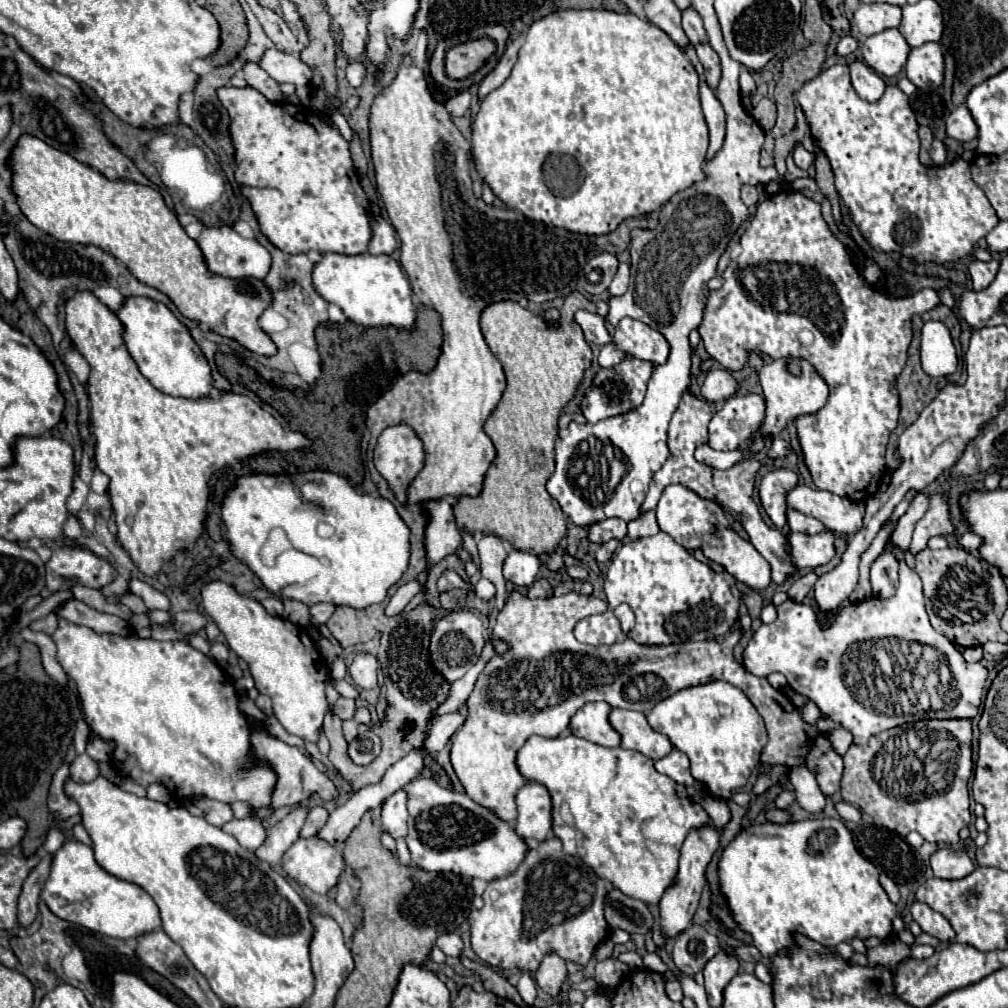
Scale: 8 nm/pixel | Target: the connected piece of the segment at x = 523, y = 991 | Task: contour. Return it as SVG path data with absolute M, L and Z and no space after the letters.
M529 971L521 973L521 979L517 983L517 991L521 995L521 999L531 1007L535 1001L535 981Z

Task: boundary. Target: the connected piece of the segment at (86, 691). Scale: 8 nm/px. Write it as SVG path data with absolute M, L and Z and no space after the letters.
M63 621L59 625L59 629L53 633L53 641L57 645L57 661L59 665L67 671L67 675L75 681L77 685L77 691L79 691L79 699L81 699L81 705L83 705L83 713L85 713L85 719L89 723L89 729L101 737L101 739L109 739L115 743L115 761L121 761L123 763L133 763L133 767L123 767L123 771L127 775L133 777L133 781L137 781L139 785L147 787L149 783L163 783L169 793L173 797L209 797L209 799L215 799L215 801L221 801L221 803L231 803L231 801L249 801L253 807L255 807L255 817L267 817L271 813L271 809L267 807L269 805L269 797L271 797L271 791L275 787L275 773L267 767L261 767L253 761L251 753L249 753L249 733L251 733L251 723L247 721L241 711L239 711L239 694L236 691L233 679L207 655L203 655L201 651L193 649L191 645L187 643L181 643L181 641L155 641L155 639L141 639L137 637L135 633L129 633L129 635L105 635L105 633L95 633L93 629L87 629L87 627L81 627L81 625L73 625L73 623L67 623Z

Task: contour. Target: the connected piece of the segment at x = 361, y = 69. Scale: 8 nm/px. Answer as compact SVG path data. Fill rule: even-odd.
M351 61L347 67L347 79L353 87L359 87L365 81L367 73L369 73L369 67L365 61Z

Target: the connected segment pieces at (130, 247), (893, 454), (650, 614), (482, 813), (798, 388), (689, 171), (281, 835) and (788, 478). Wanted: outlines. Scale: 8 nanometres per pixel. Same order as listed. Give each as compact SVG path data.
M23 133L17 139L17 145L11 149L7 167L11 169L13 181L11 189L17 197L17 205L21 207L23 215L39 229L49 233L51 237L59 241L69 243L83 243L83 245L95 245L113 257L117 257L121 263L129 267L133 277L137 277L141 283L159 289L165 293L177 309L203 325L209 325L211 331L239 341L245 349L257 353L257 355L273 355L277 351L275 343L269 339L269 335L257 325L257 317L261 311L271 303L271 293L263 285L263 281L247 277L247 279L227 279L213 275L203 261L203 255L199 251L199 245L185 233L185 229L179 225L175 213L165 205L163 195L147 185L129 181L129 179L117 179L111 181L99 171L91 169L89 165L79 163L69 153L63 153L45 141Z
M913 315L913 341L909 345L909 357L907 357L907 365L903 369L903 373L897 379L897 389L899 389L899 397L901 397L901 415L899 415L899 427L891 433L889 443L887 443L887 467L891 471L895 471L899 467L899 459L897 459L897 441L899 435L919 417L919 413L937 397L939 393L939 379L925 375L925 371L921 369L921 361L919 361L919 341L921 341L921 327L925 323L927 317L921 315Z
M663 531L651 537L627 541L619 551L615 551L605 579L605 595L609 603L607 611L585 617L575 625L575 637L581 643L613 645L625 639L619 619L613 613L619 603L627 603L637 617L637 625L629 637L639 641L639 645L671 645L715 639L731 631L741 605L741 593L735 577L727 571L715 573Z
M431 777L413 779L403 787L407 793L409 833L405 837L411 861L425 871L451 871L485 881L513 873L527 853L525 841L493 811L473 803L465 793L437 785Z
M795 357L775 359L775 361L763 365L763 369L759 371L759 381L761 381L761 387L763 387L767 413L765 413L765 421L763 421L763 427L761 427L763 435L757 437L755 443L751 445L751 451L755 451L755 453L763 449L765 437L779 433L781 429L785 429L785 425L789 421L793 421L799 415L817 413L821 407L825 407L827 397L829 397L829 385L823 381L823 377L819 377L817 369L809 361L795 359Z
M567 9L567 11L557 11L535 21L529 27L527 39L519 51L519 61L515 63L509 79L485 97L479 113L473 117L473 123L471 123L471 161L473 161L475 173L479 175L483 183L491 187L493 195L501 199L507 207L521 211L525 217L531 217L535 221L543 221L545 225L561 227L573 233L583 233L583 235L611 233L627 217L637 217L637 215L657 211L677 191L683 191L689 185L703 181L705 175L701 171L701 165L707 155L707 145L709 145L709 133L707 133L707 123L703 121L703 113L699 109L699 75L695 67L689 63L683 51L675 45L675 41L671 41L671 37L667 37L667 33L663 33L663 29L659 29L651 21L639 19L633 13L615 13L607 9L579 9L579 11Z
M297 807L289 815L285 815L277 825L269 829L265 843L255 851L255 855L267 861L269 865L279 863L283 853L299 839L299 829L303 827L307 813L309 813L309 807Z
M777 469L767 473L759 485L759 499L767 515L777 529L787 525L787 489L797 485L797 475L789 469Z

